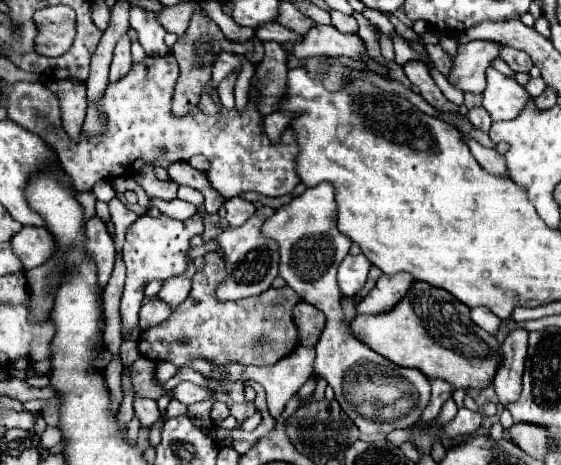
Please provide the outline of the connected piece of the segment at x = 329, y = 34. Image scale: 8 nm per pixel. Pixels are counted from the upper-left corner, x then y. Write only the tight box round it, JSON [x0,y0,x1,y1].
[286,24,370,60]

